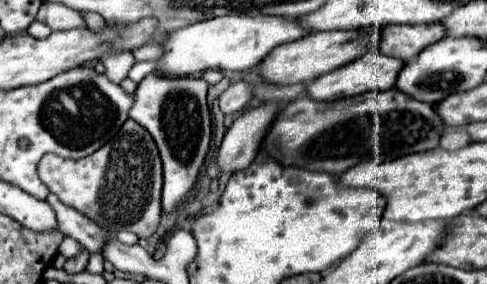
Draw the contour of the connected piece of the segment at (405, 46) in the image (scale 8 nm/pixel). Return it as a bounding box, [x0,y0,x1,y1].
[376,23,446,61]

